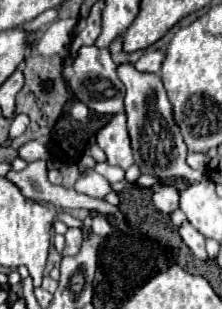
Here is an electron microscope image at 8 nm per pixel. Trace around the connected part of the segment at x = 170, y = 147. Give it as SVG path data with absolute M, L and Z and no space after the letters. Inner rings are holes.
M122 64L118 68L118 76L122 82L126 82L126 116L128 116L128 130L130 140L134 148L136 164L140 166L142 174L152 174L162 180L166 178L186 178L188 182L200 182L204 180L204 172L192 170L186 164L188 150L184 146L182 134L178 132L178 126L172 118L172 108L166 98L164 84L158 74L142 74L136 72L134 66Z

